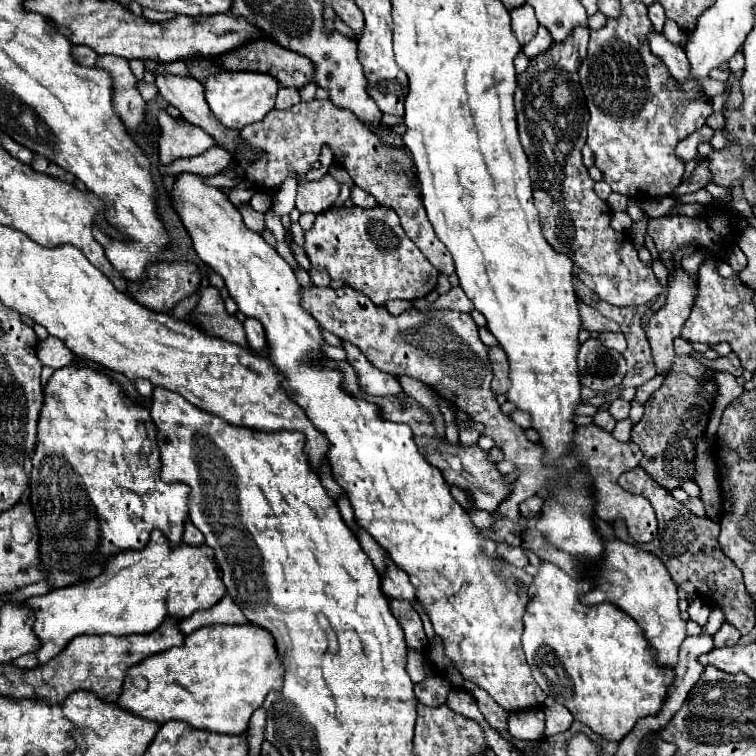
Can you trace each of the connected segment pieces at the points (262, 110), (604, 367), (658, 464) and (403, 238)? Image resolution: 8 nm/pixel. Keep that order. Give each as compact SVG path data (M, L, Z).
M227 70L207 76L203 86L205 86L205 102L209 104L209 108L215 114L215 118L223 126L237 128L237 130L241 130L247 124L263 120L265 114L273 108L275 94L279 90L279 82L275 78L271 78L269 74L227 72Z
M589 338L577 354L579 378L583 386L591 388L597 394L607 394L617 388L627 372L625 360L619 352L601 346L597 338Z
M667 374L661 388L647 400L641 422L633 428L631 440L641 448L641 468L663 488L679 488L683 480L693 478L693 446L699 432L707 428L711 416L713 382L699 384L689 374Z
M385 206L375 208L329 208L321 214L317 214L311 230L305 232L305 244L303 244L311 264L323 266L331 278L343 280L347 286L367 294L375 304L385 304L387 300L415 300L427 296L435 284L437 284L437 270L433 264L423 256L423 252L407 238L405 230L399 224L399 218L395 210Z

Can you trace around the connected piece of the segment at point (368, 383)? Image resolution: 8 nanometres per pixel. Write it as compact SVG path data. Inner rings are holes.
M341 342L341 348L347 352L347 362L357 370L361 390L371 396L405 396L399 382L391 374L383 374L367 358L363 358L361 350L357 350L351 342Z

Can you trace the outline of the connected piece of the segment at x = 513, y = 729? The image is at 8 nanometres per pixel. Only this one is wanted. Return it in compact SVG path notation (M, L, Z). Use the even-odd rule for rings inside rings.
M541 708L535 710L519 710L509 714L507 730L513 738L519 740L543 740L545 732L545 714Z

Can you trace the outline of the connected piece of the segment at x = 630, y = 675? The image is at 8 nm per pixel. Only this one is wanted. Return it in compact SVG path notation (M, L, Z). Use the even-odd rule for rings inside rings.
M543 562L539 566L539 574L529 586L531 604L527 604L523 616L523 650L527 654L535 682L547 696L569 708L577 722L589 726L601 738L619 742L625 738L625 734L631 732L639 718L657 716L661 712L661 706L667 698L667 688L675 680L675 670L655 662L653 650L647 638L643 638L641 626L635 624L629 614L613 604L585 606L579 602L579 596L591 588L591 582L591 578L575 580L555 564Z

